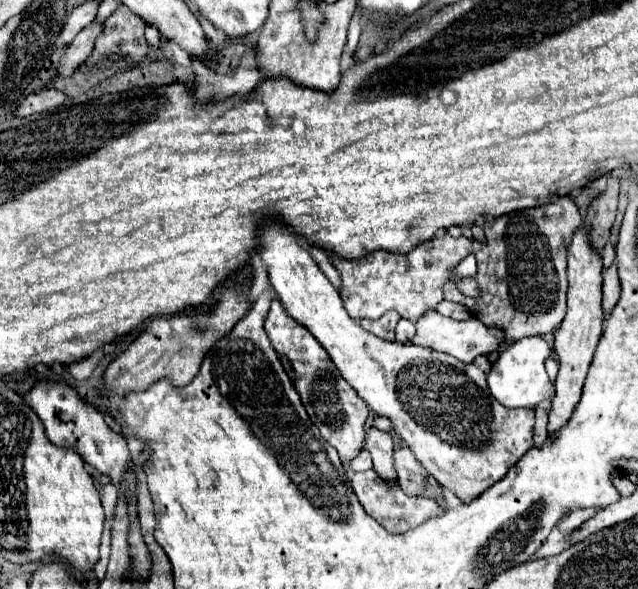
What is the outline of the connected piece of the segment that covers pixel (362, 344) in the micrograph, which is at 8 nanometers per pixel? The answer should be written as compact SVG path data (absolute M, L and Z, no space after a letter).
M262 219L258 225L258 255L268 267L270 283L278 293L284 309L324 345L330 359L338 367L340 375L356 389L356 393L368 403L368 407L376 415L384 415L392 419L396 433L408 443L416 459L424 465L424 469L446 489L450 489L458 499L472 501L476 495L484 493L490 485L500 481L508 469L534 445L532 441L532 425L534 425L534 409L510 409L500 405L488 391L486 375L490 371L490 363L486 357L476 357L472 363L462 363L448 353L436 353L428 347L418 347L412 343L396 343L384 341L360 327L356 319L352 319L338 291L332 287L328 277L314 263L310 253L302 249L298 235L292 227L284 225L280 219Z

